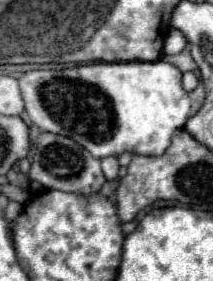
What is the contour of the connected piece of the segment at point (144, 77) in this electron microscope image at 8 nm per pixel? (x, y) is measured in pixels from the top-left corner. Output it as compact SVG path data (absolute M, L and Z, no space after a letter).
M94 62L66 70L32 70L18 80L30 120L46 132L70 136L96 158L132 152L158 156L170 144L172 132L182 128L190 116L190 98L182 90L182 72L164 62Z

